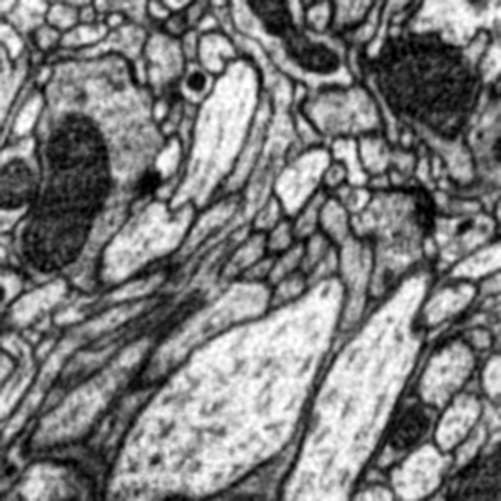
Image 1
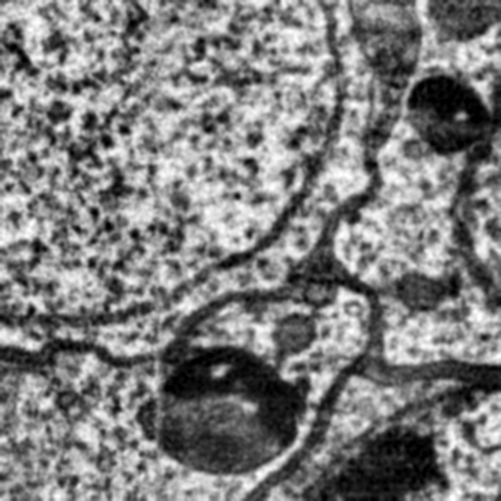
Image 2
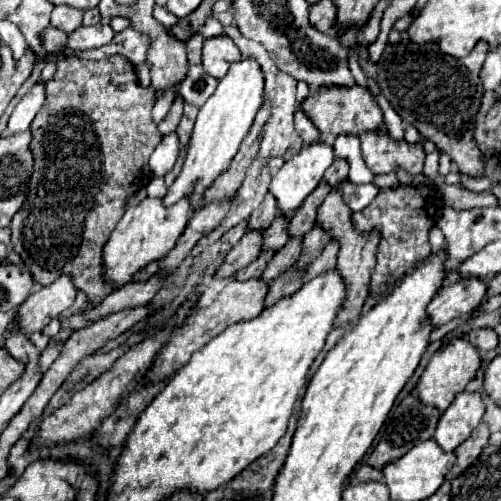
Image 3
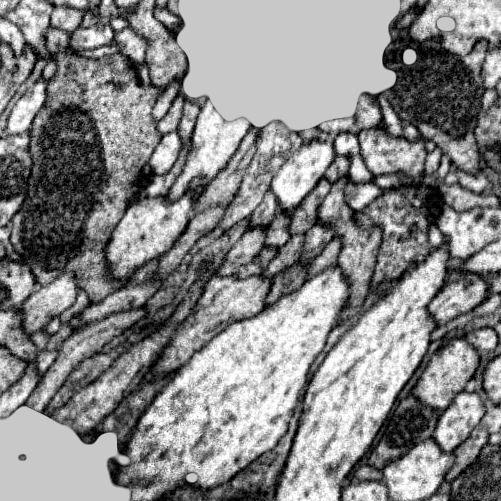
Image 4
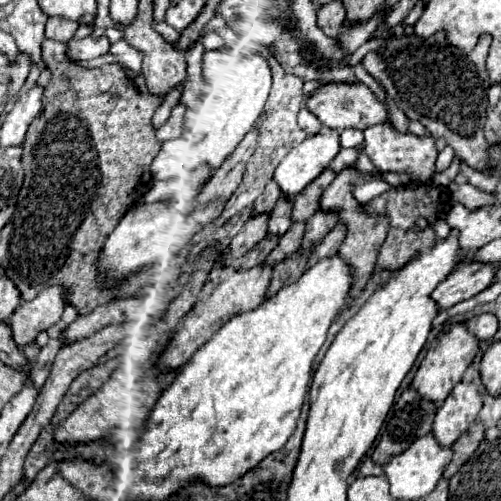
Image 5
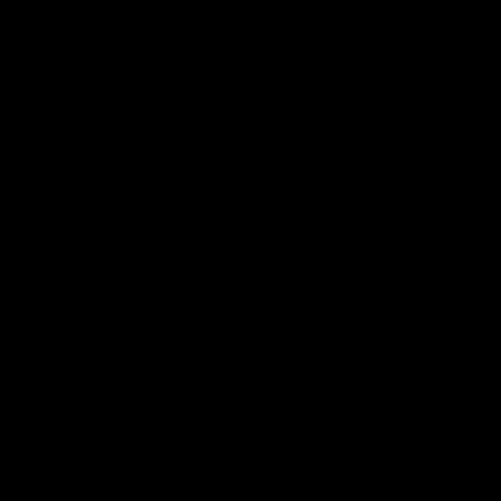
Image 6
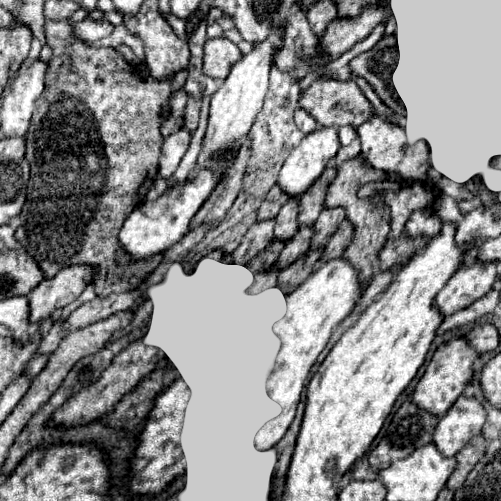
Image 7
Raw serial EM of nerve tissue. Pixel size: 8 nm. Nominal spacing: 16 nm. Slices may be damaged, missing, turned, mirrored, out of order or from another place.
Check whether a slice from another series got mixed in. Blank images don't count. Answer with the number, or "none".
2

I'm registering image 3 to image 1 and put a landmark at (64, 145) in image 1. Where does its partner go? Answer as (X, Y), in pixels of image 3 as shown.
(59, 139)

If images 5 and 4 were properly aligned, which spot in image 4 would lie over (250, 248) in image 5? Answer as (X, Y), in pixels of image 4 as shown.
(250, 257)

